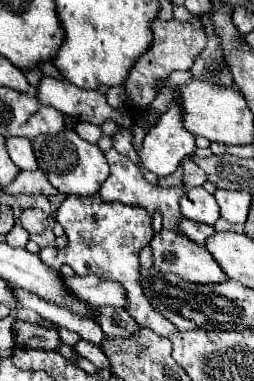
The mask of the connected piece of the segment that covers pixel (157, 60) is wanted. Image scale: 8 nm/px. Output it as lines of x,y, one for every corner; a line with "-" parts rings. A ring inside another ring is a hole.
154,20
152,22
152,34
154,34
154,42
152,46
134,62
126,82
124,82
124,90
126,90
126,108
132,108
134,112
144,110
156,96
156,82
158,80
166,80
174,70
190,70
194,58
204,50
208,36
206,30
200,22
160,22

